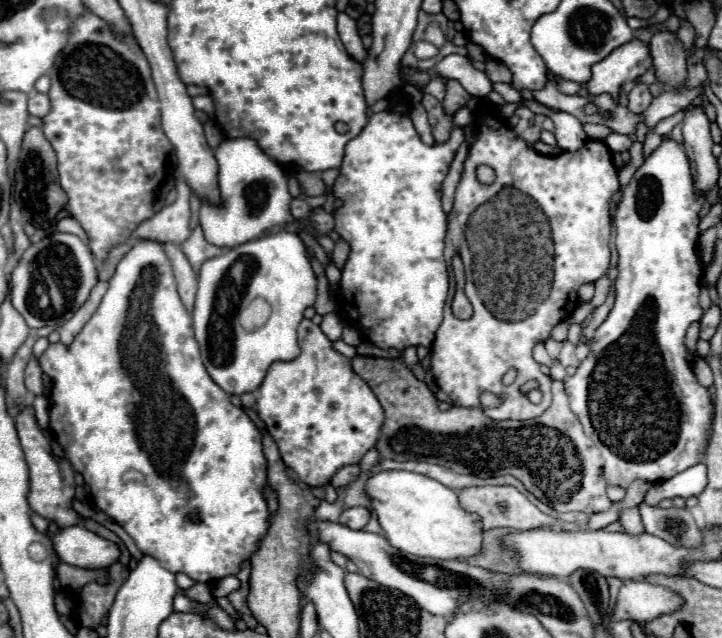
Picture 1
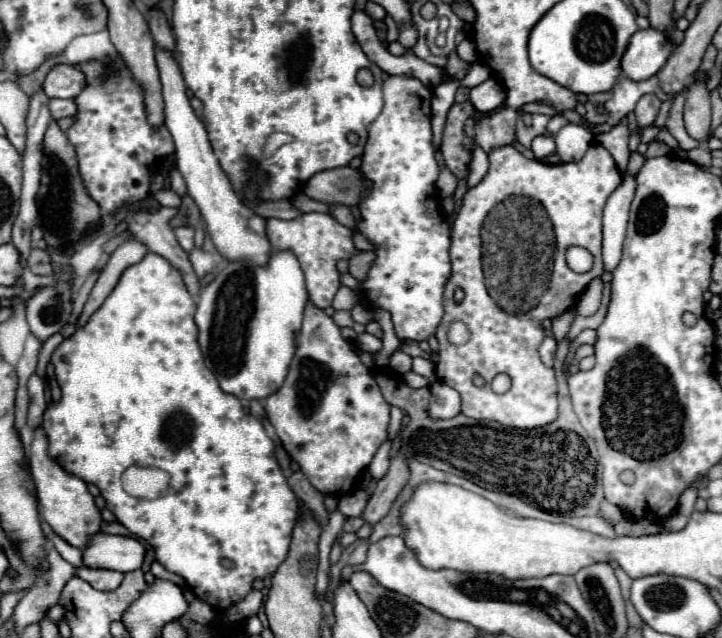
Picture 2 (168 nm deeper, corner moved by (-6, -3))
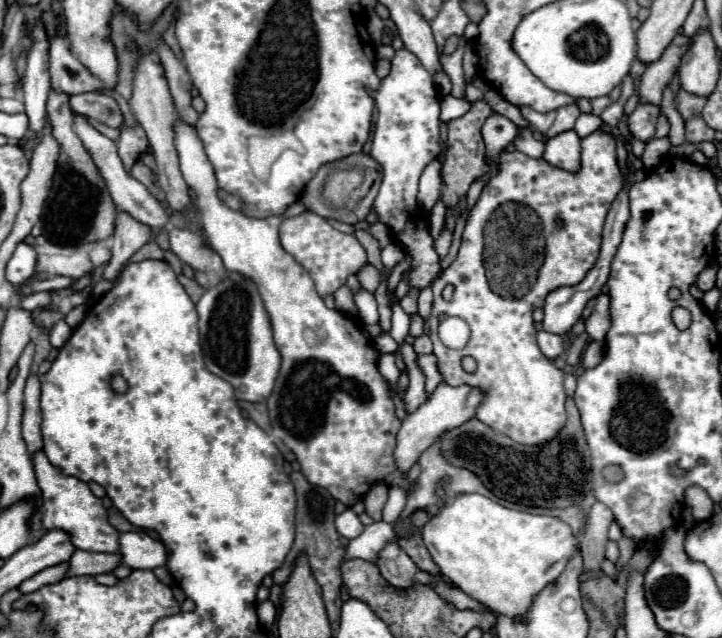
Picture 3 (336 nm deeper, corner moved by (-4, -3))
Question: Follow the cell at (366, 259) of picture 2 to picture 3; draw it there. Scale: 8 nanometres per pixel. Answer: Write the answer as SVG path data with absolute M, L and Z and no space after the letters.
M364 265L358 273L356 273L356 277L358 277L358 281L360 281L360 285L366 289L366 291L370 291L370 293L374 293L376 291L376 287L378 287L378 283L380 283L380 271L374 267L374 265Z

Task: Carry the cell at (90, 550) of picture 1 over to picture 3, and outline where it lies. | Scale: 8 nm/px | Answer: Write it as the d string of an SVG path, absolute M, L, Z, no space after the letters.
M144 531L120 535L120 563L130 569L154 569L166 563L166 549L162 541L154 541Z

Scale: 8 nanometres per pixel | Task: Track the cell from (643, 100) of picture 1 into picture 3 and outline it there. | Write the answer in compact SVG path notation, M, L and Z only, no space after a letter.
M640 103L632 113L630 113L630 133L640 139L640 141L648 141L654 137L654 127L658 121L658 113L660 107L652 105L652 103Z

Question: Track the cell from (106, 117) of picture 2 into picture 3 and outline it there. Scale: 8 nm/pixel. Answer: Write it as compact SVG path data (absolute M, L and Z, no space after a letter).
M122 123L118 129L120 129L120 137L116 141L118 155L120 155L126 171L130 173L132 165L140 159L140 155L148 151L148 137L140 125L128 127Z

